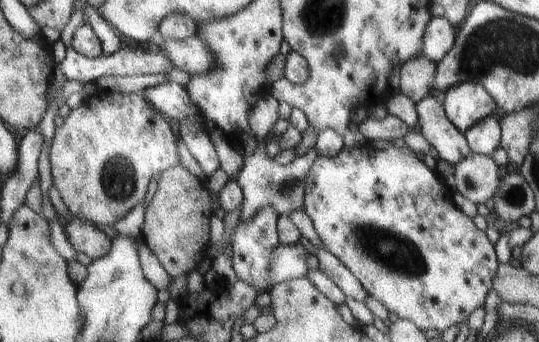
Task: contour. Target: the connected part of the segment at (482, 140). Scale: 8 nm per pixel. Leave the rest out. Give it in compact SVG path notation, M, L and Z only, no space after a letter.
M497 114L484 116L473 127L464 133L472 153L491 156L498 148L500 141L500 128Z

